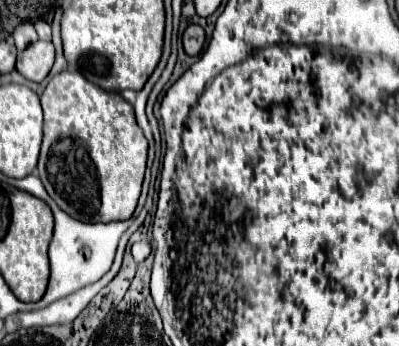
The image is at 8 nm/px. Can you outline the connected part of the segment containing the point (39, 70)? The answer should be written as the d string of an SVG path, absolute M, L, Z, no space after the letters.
M35 41L17 55L17 71L35 83L41 83L55 61L55 49L51 41Z

